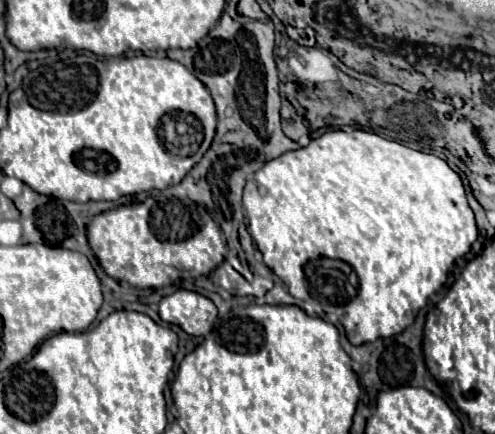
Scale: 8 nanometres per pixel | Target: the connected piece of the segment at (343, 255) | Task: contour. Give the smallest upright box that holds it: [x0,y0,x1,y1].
[242,128,478,345]

